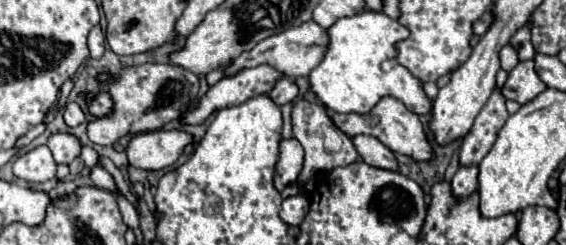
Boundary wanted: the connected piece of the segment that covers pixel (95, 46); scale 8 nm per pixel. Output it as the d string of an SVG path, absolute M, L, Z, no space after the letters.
M100 26L92 28L88 34L88 50L90 50L90 58L102 58L106 48L106 38L104 32L100 30Z

